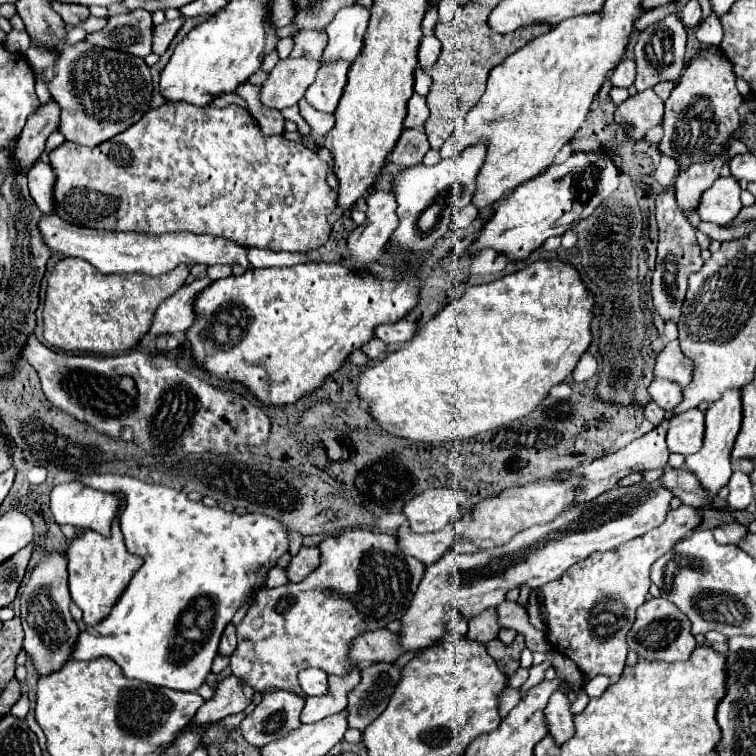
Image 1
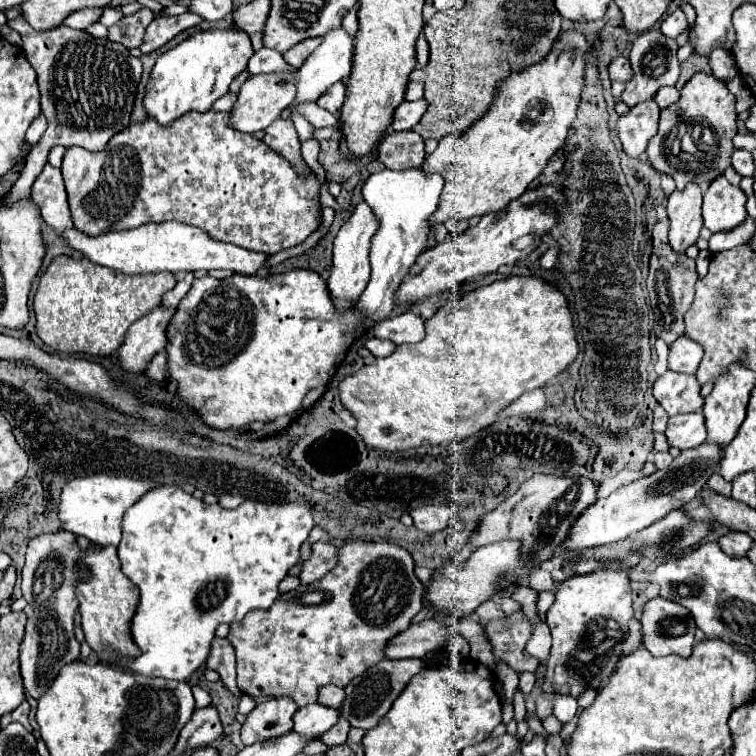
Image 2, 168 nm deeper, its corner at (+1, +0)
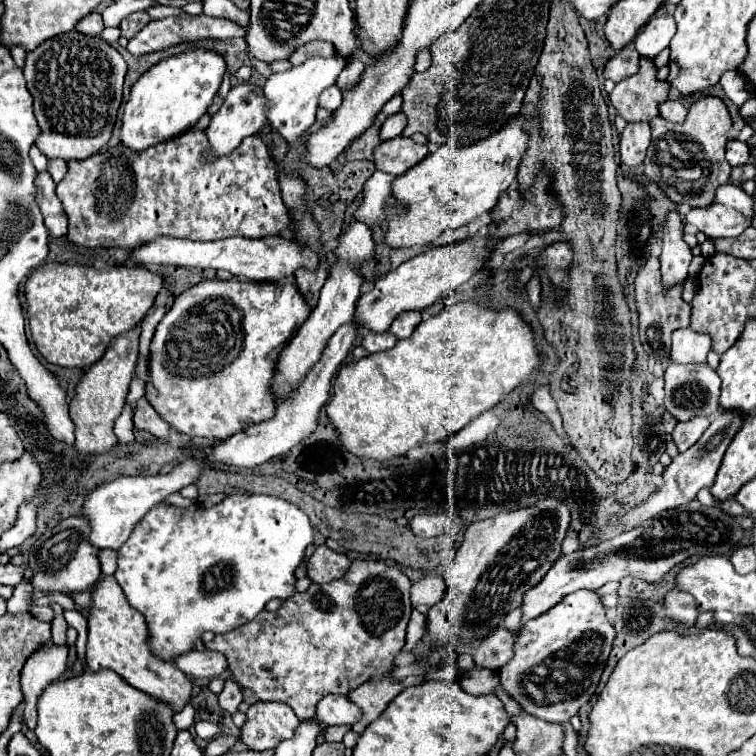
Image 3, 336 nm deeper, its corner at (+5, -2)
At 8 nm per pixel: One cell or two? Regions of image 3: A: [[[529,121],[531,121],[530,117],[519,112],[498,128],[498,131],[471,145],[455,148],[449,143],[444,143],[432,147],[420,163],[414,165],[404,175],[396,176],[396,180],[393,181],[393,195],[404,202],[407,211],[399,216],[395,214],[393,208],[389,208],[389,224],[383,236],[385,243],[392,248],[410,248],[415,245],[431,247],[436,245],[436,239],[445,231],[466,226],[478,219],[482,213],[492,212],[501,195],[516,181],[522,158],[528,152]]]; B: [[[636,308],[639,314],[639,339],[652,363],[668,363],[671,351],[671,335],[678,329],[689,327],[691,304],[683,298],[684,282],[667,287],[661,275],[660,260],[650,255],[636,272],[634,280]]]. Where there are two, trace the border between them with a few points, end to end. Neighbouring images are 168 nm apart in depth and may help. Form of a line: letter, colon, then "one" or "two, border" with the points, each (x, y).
A: one
B: one

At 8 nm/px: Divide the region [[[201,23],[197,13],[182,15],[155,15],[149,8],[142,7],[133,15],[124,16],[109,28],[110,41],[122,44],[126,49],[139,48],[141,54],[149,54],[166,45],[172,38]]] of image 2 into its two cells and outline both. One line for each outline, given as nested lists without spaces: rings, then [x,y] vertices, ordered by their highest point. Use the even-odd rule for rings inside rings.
[[[142,7],[133,15],[124,16],[109,28],[110,41],[122,44],[126,49],[140,48],[148,25],[155,19],[155,14],[147,7]]]
[[[186,12],[177,17],[157,14],[146,28],[139,50],[141,54],[153,53],[156,49],[169,43],[179,33],[196,27],[199,23],[201,23],[201,18],[197,13]]]

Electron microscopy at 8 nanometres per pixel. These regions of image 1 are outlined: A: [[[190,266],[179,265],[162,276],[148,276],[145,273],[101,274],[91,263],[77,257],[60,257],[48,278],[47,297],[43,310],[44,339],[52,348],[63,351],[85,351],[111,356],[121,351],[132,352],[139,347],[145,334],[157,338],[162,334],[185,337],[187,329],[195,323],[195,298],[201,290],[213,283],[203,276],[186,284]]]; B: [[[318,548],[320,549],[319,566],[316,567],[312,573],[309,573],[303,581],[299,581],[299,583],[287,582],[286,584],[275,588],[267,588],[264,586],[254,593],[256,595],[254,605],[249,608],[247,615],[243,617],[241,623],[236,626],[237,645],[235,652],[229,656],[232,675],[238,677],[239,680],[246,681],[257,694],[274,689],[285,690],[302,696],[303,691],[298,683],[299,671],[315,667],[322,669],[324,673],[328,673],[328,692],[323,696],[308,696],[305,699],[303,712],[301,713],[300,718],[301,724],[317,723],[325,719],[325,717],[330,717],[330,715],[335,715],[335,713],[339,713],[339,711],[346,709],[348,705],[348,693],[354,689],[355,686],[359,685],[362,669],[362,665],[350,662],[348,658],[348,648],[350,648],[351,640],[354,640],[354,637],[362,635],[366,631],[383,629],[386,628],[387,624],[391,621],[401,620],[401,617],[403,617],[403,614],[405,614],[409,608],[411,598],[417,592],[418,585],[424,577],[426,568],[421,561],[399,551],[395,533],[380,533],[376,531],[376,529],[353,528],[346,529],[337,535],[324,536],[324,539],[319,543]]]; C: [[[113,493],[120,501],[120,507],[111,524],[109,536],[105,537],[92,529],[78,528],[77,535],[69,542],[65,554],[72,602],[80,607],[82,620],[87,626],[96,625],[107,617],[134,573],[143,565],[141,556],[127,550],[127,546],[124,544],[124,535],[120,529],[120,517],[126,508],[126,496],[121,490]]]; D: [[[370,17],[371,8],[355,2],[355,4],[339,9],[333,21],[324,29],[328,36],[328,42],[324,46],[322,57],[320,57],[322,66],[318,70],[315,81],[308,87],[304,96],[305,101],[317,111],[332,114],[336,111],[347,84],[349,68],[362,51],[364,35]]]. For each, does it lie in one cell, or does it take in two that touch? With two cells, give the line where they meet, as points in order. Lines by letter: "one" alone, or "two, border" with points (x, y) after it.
A: two, border (185, 284), (163, 300), (155, 309), (150, 327), (147, 330), (148, 333)
B: two, border (353, 663), (343, 675), (328, 674)
C: one
D: two, border (352, 63), (343, 59), (331, 59), (327, 63), (322, 64)

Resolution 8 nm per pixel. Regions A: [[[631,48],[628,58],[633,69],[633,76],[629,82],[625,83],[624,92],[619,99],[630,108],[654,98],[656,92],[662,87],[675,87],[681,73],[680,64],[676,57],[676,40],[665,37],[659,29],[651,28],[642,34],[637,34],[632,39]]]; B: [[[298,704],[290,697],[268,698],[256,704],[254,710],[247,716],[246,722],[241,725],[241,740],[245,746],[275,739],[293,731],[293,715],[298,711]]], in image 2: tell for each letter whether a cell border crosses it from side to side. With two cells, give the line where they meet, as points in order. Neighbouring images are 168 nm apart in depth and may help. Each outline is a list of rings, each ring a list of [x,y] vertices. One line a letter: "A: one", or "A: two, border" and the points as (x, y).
A: one
B: one

